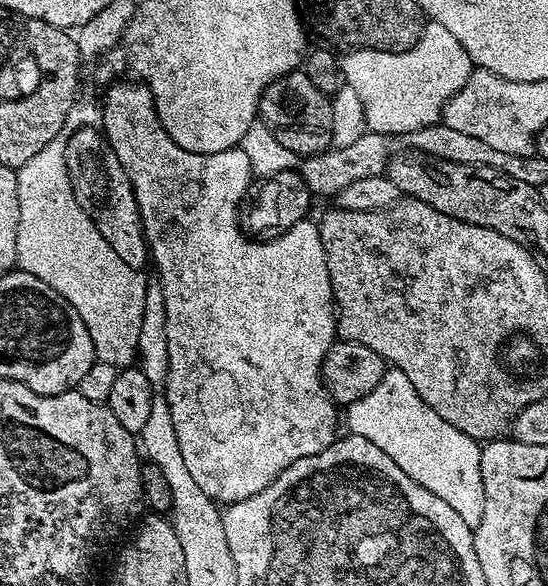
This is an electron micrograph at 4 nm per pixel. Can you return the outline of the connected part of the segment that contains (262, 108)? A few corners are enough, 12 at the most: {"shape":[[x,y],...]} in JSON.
{"shape":[[306,70],[274,79],[258,118],[298,157],[332,146],[331,99]]}

